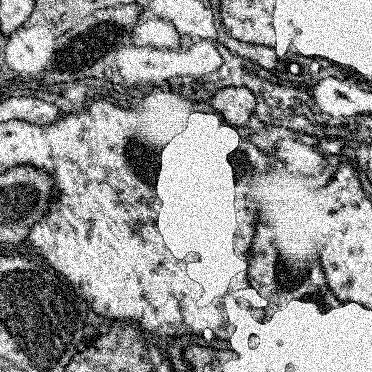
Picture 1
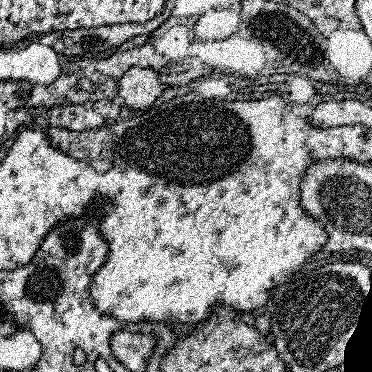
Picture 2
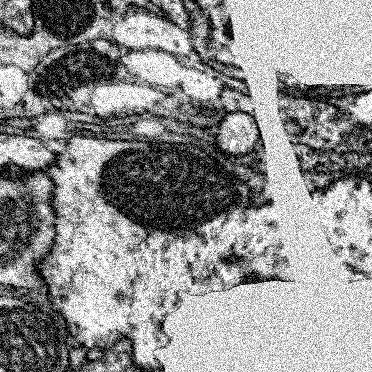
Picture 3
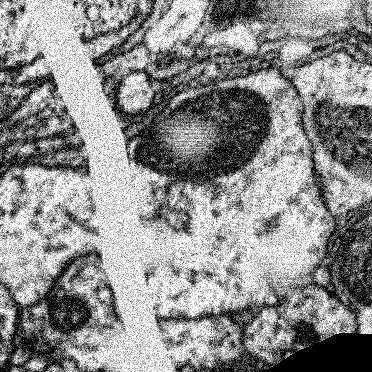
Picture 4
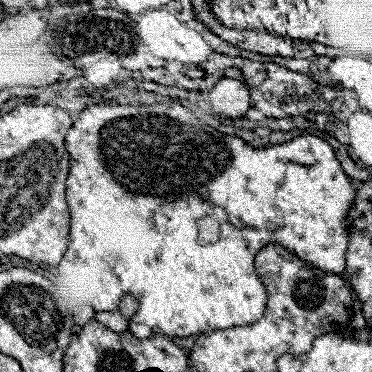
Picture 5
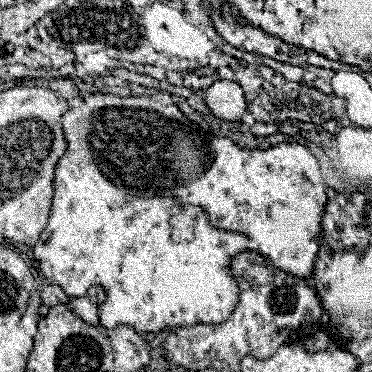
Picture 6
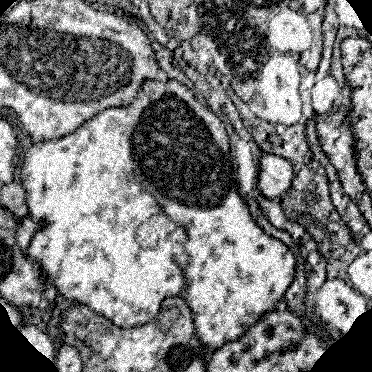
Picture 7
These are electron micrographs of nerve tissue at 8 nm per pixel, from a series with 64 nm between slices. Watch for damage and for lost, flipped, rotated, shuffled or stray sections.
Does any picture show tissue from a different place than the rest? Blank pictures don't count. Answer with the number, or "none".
none

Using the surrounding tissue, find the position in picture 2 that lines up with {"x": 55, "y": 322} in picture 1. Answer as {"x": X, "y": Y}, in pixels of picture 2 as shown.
{"x": 300, "y": 320}

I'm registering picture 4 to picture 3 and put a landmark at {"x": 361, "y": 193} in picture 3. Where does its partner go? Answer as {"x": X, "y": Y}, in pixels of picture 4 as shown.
{"x": 8, "y": 185}

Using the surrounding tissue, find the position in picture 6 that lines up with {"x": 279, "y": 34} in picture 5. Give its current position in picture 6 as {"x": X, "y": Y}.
{"x": 276, "y": 39}

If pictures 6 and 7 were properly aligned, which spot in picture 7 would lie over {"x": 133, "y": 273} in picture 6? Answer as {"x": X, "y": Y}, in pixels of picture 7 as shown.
{"x": 85, "y": 234}

